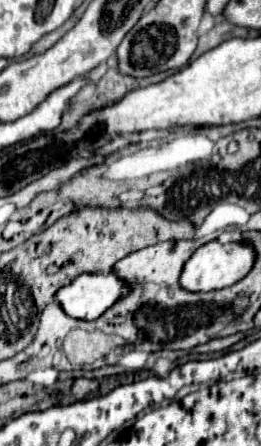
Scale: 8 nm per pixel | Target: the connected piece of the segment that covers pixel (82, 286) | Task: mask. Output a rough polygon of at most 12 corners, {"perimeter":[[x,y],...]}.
{"perimeter":[[114,271],[82,273],[56,299],[94,321],[130,291]]}

